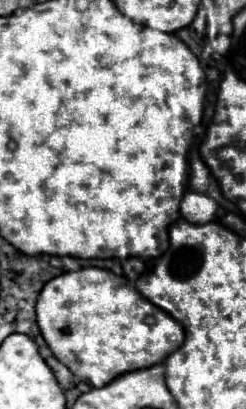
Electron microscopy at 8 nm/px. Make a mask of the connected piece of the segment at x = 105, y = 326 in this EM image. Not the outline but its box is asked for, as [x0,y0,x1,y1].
[36,268,184,388]

